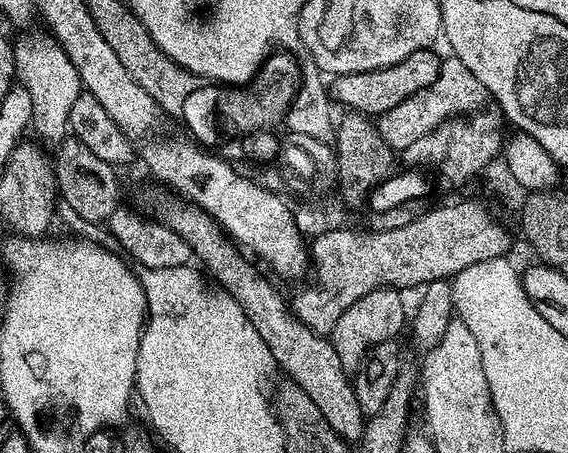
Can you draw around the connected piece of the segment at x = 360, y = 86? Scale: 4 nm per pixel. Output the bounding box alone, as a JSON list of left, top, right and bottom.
[331,48,442,119]

